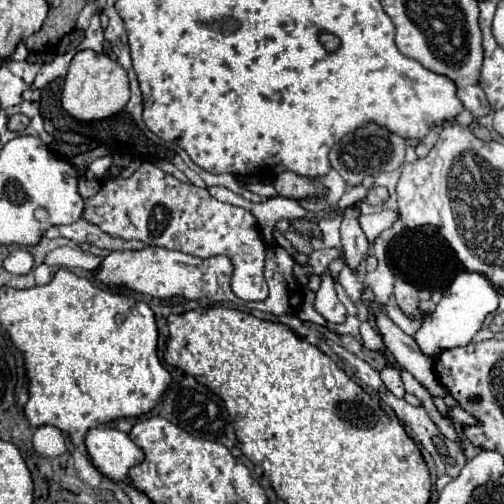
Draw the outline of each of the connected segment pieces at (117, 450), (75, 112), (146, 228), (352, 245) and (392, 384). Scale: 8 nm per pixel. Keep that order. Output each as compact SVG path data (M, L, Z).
M91 428L85 436L87 452L93 458L93 464L111 480L127 480L131 466L141 464L141 448L117 428Z
M93 50L77 52L71 60L69 72L65 76L65 86L61 92L63 108L77 120L105 120L119 114L129 102L129 80L125 68L119 62L111 60L107 54L97 54Z
M145 162L135 170L129 178L115 178L103 184L103 188L91 196L85 198L85 210L83 220L89 220L89 224L99 226L105 234L113 238L123 240L141 240L147 246L163 246L169 250L179 250L185 254L193 254L199 258L219 256L225 254L233 260L235 274L231 278L231 290L235 296L239 296L245 302L257 302L267 298L267 282L263 278L263 264L265 264L265 242L261 238L261 226L257 224L255 216L245 210L237 208L233 204L223 204L209 196L205 188L197 188L187 182L179 182L177 178L165 174L155 164Z
M353 204L353 206L347 206L343 210L343 224L341 224L341 240L343 240L343 254L345 254L345 260L351 268L357 268L361 258L365 256L367 248L369 248L369 242L359 226L359 206Z
M383 368L379 374L381 374L381 380L383 380L383 384L387 386L387 390L391 394L395 394L397 398L401 398L405 394L405 388L403 388L403 382L401 382L401 374L395 368Z

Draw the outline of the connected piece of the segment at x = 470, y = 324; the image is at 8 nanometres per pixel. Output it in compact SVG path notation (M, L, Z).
M461 272L449 290L441 296L437 302L435 310L427 314L419 326L419 330L413 334L417 346L425 356L435 358L439 352L449 350L449 348L459 348L465 346L473 340L473 336L481 330L485 318L499 308L499 294L491 286L491 282L477 272Z

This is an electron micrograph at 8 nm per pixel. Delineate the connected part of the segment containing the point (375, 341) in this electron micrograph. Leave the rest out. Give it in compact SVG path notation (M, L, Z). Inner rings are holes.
M361 322L361 338L363 338L363 344L365 344L369 350L381 350L381 348L383 348L381 336L371 328L369 322Z

